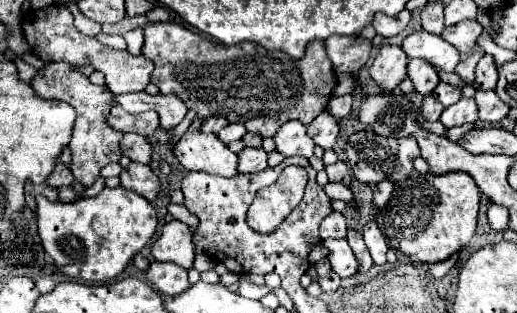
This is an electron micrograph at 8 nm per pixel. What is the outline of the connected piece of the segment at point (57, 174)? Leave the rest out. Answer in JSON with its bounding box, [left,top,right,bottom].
[47,162,73,190]

